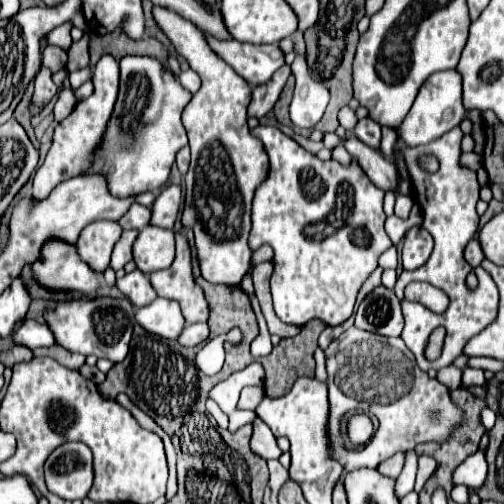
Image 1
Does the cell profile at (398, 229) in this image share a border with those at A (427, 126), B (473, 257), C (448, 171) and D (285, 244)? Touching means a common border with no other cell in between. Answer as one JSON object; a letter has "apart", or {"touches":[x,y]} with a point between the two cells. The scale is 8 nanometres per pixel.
{"A":"apart","B":"apart","C":{"touches":[421,211]},"D":{"touches":[386,232]}}

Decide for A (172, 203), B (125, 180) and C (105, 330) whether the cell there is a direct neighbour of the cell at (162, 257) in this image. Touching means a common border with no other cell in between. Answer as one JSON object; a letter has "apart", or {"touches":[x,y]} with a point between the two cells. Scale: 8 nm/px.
{"A":{"touches":[160,227]},"B":"apart","C":"apart"}

